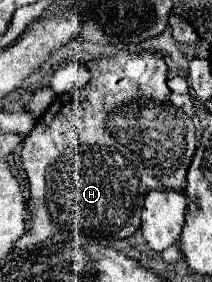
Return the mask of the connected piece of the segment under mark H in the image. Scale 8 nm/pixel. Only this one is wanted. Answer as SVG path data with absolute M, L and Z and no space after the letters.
M112 56L112 58L98 58L98 60L90 60L88 62L88 70L92 74L90 82L72 92L72 96L56 96L54 102L50 104L50 108L40 116L40 120L36 122L34 130L26 136L24 140L24 148L22 148L22 162L24 162L24 170L28 176L30 186L30 200L28 200L28 208L30 208L30 220L26 222L26 234L16 242L16 248L26 250L26 248L34 248L34 246L42 246L42 244L56 244L56 242L64 242L74 240L78 236L96 240L96 242L108 242L108 240L124 240L130 238L138 228L140 228L140 210L144 204L144 198L150 190L156 188L168 188L168 190L176 190L176 192L184 192L186 188L186 172L190 166L190 160L194 156L196 150L196 130L192 120L180 112L172 102L170 102L170 88L166 86L166 62L162 56Z

